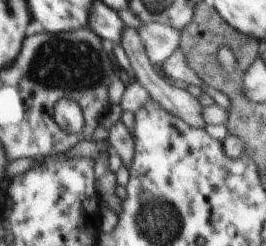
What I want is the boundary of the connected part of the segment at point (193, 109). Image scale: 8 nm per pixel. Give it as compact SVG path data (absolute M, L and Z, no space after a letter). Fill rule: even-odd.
M126 28L123 30L121 47L125 49L127 53L127 67L129 71L135 71L136 80L147 89L150 93L151 99L155 100L165 111L180 117L183 121L186 121L190 126L196 128L204 128L207 124L203 117L203 106L199 102L198 97L193 96L188 90L176 87L173 81L167 78L161 77L157 71L153 68L150 57L148 56L145 44L141 39L140 33L134 29Z

